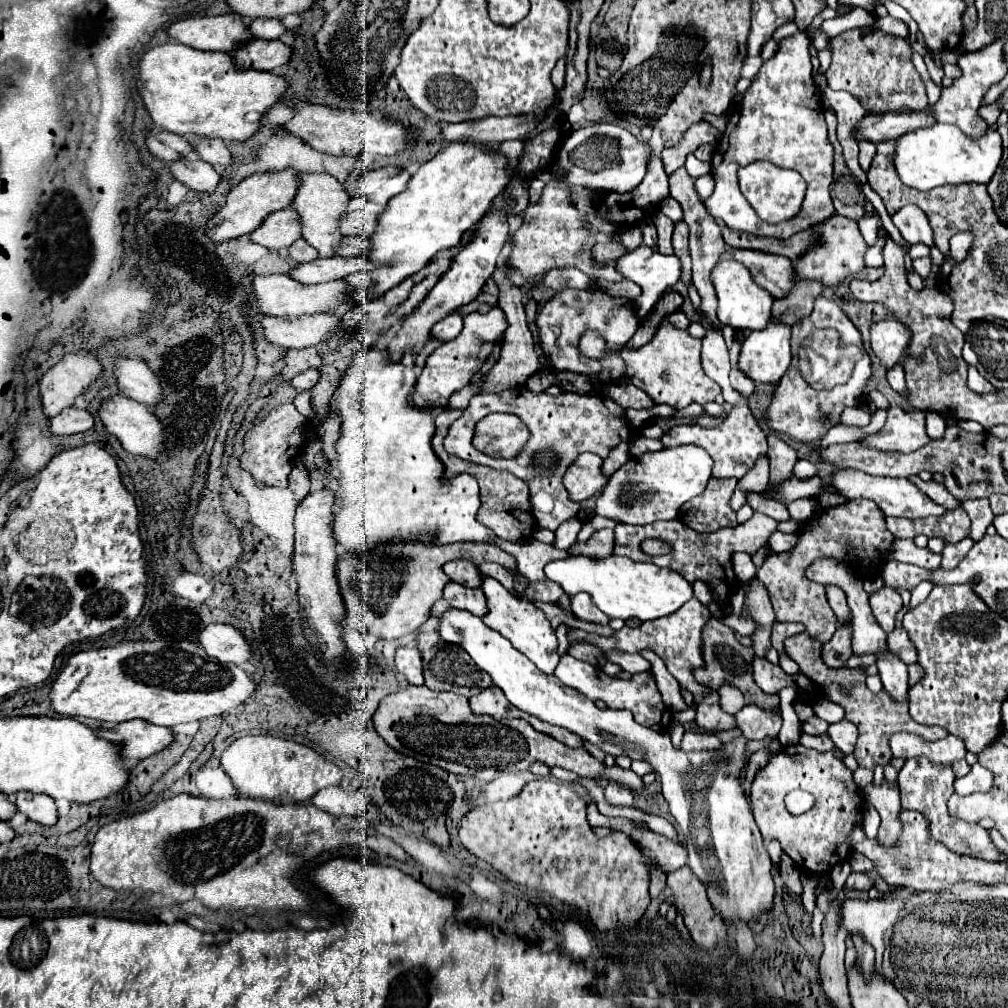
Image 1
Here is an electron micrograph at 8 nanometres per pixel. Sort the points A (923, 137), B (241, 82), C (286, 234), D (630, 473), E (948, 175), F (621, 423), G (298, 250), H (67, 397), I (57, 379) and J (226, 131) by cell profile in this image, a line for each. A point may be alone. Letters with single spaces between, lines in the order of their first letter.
A E
B J
C
D
F
G
H I

